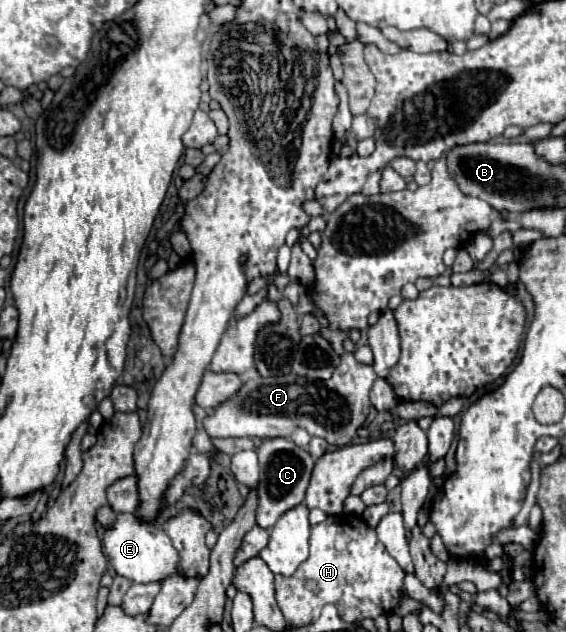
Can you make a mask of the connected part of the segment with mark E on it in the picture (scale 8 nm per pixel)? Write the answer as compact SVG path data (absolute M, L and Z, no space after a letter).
M134 512L118 514L114 526L106 528L104 552L116 574L138 584L162 582L174 574L180 574L180 556L178 550L172 546L168 534L162 528L158 528L158 524L142 522Z

